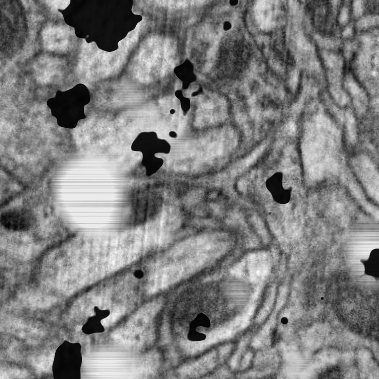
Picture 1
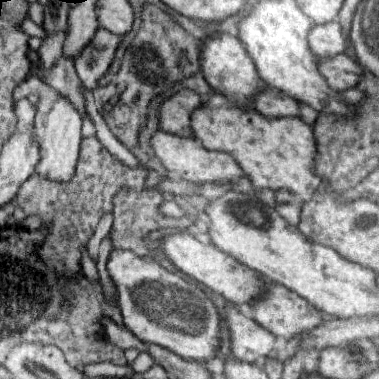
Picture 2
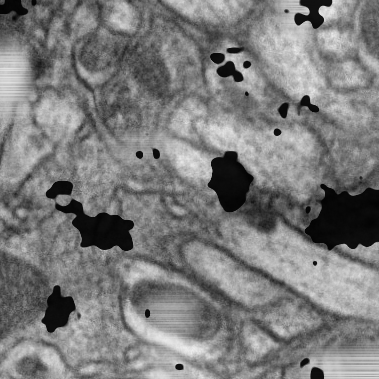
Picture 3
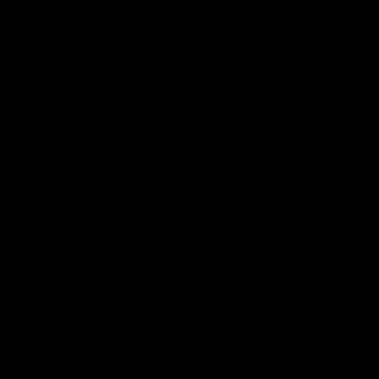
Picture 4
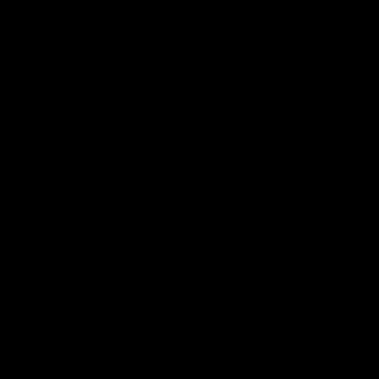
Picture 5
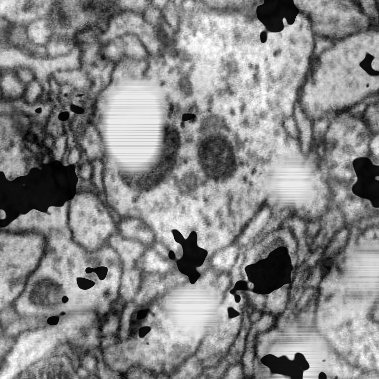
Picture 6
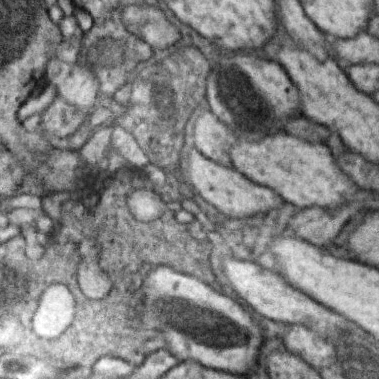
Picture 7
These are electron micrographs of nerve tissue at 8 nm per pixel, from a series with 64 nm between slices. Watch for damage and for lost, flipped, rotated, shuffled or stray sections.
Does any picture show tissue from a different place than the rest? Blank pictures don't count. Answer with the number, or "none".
6

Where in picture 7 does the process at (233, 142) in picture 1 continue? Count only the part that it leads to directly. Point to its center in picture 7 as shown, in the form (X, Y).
(232, 195)

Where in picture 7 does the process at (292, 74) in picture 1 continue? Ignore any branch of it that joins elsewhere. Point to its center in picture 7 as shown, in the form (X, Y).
(109, 50)

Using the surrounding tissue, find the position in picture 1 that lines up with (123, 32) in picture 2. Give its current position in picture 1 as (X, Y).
(255, 32)

